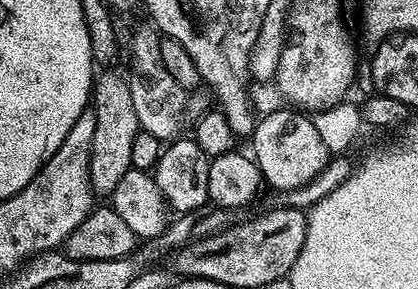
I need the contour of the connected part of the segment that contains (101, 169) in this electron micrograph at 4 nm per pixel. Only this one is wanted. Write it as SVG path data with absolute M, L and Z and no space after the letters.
M99 74L92 89L92 110L97 117L97 131L90 155L90 187L95 196L108 197L124 174L132 169L132 146L136 133L141 130L128 81L123 76L121 79L118 75Z

